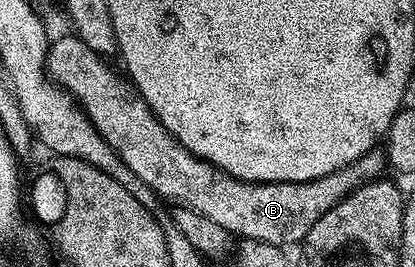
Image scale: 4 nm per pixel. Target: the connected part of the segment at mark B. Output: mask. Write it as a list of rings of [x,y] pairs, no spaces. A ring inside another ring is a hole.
[[[74,35],[59,37],[56,41],[54,38],[47,47],[48,78],[52,82],[62,85],[72,97],[81,102],[83,112],[91,118],[91,122],[95,124],[99,134],[113,146],[116,155],[131,168],[133,175],[137,175],[137,179],[141,179],[153,192],[158,193],[164,202],[176,201],[177,204],[187,208],[184,210],[195,215],[205,216],[206,219],[211,219],[213,223],[219,223],[236,238],[248,241],[264,241],[280,247],[298,246],[313,227],[313,223],[317,223],[317,219],[321,219],[321,215],[325,215],[325,211],[329,211],[338,201],[344,201],[346,197],[350,197],[351,192],[359,185],[364,185],[366,181],[376,180],[382,174],[379,172],[382,171],[383,165],[385,169],[384,154],[379,151],[372,151],[351,165],[338,169],[335,173],[305,183],[239,181],[235,177],[230,177],[224,169],[219,169],[208,161],[194,157],[155,118],[153,111],[143,102],[142,97],[135,92],[134,88],[122,76],[119,78],[103,61],[106,60],[100,54],[93,52],[89,47],[85,47],[83,40]]]

